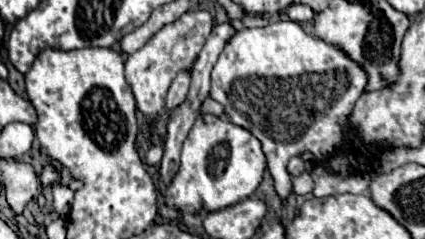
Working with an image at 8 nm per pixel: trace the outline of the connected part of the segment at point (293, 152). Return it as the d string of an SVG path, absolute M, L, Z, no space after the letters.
M281 20L269 22L261 28L245 28L227 42L211 72L209 94L225 108L225 114L233 124L249 130L261 142L269 172L275 180L275 192L279 194L281 202L285 202L291 194L291 176L287 172L287 162L293 156L301 156L305 152L315 154L317 160L335 156L345 146L343 126L365 86L367 72L355 60L347 58L339 46L305 34L303 28L293 20Z

